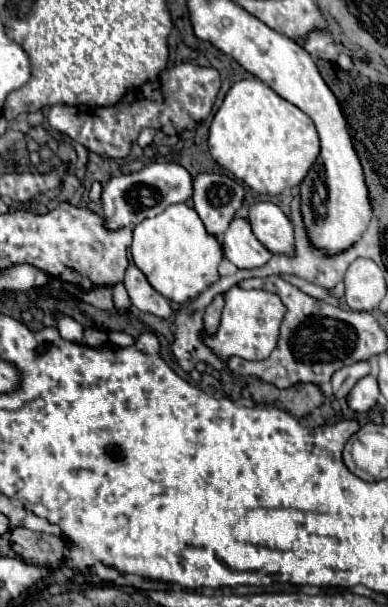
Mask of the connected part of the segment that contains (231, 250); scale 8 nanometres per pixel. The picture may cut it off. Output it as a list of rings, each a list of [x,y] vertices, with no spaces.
[[[234,218],[226,234],[220,238],[220,244],[224,258],[238,268],[260,268],[272,258],[272,252],[258,242],[248,218]]]

